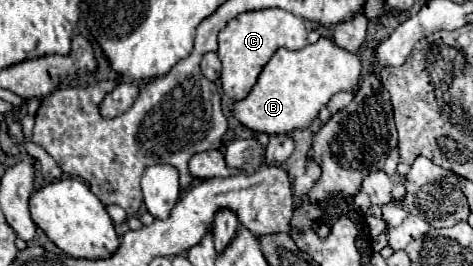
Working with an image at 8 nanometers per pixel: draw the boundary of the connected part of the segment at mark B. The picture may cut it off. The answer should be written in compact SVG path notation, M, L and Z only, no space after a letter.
M321 37L317 43L299 51L281 47L263 67L251 93L235 103L235 117L251 131L267 135L307 129L335 93L353 91L357 87L359 75L359 55L335 45L329 37Z

